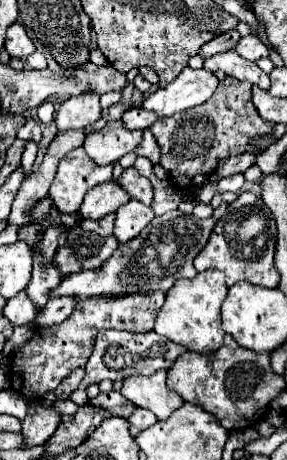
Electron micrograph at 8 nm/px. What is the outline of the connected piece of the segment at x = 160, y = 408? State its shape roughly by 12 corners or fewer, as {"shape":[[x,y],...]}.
{"shape":[[166,370],[130,376],[120,392],[158,420],[184,404],[166,386]]}

